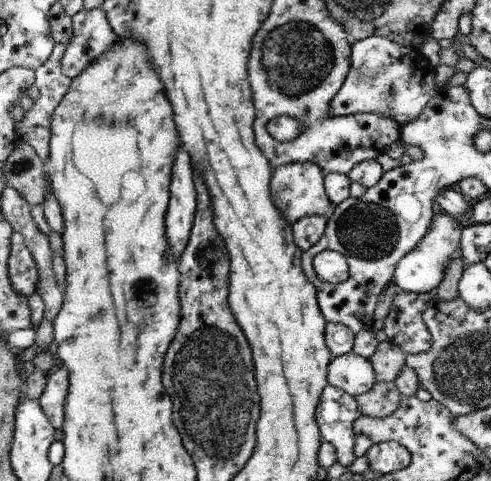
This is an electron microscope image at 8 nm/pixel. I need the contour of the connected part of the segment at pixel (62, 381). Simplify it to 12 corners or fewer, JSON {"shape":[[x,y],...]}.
{"shape":[[66,368],[48,373],[39,398],[53,427],[65,426]]}

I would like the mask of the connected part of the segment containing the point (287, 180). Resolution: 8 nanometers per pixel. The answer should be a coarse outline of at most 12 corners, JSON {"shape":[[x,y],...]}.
{"shape":[[314,162],[273,170],[270,192],[291,225],[332,202]]}

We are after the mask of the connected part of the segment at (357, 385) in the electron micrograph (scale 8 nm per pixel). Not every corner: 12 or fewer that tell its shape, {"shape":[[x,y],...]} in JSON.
{"shape":[[349,352],[329,364],[329,386],[356,397],[374,386],[371,360]]}

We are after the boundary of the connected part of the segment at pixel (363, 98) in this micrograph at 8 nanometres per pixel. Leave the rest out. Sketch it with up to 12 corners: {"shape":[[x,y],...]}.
{"shape":[[371,36],[330,116],[374,113],[406,126],[438,89],[411,46]]}

